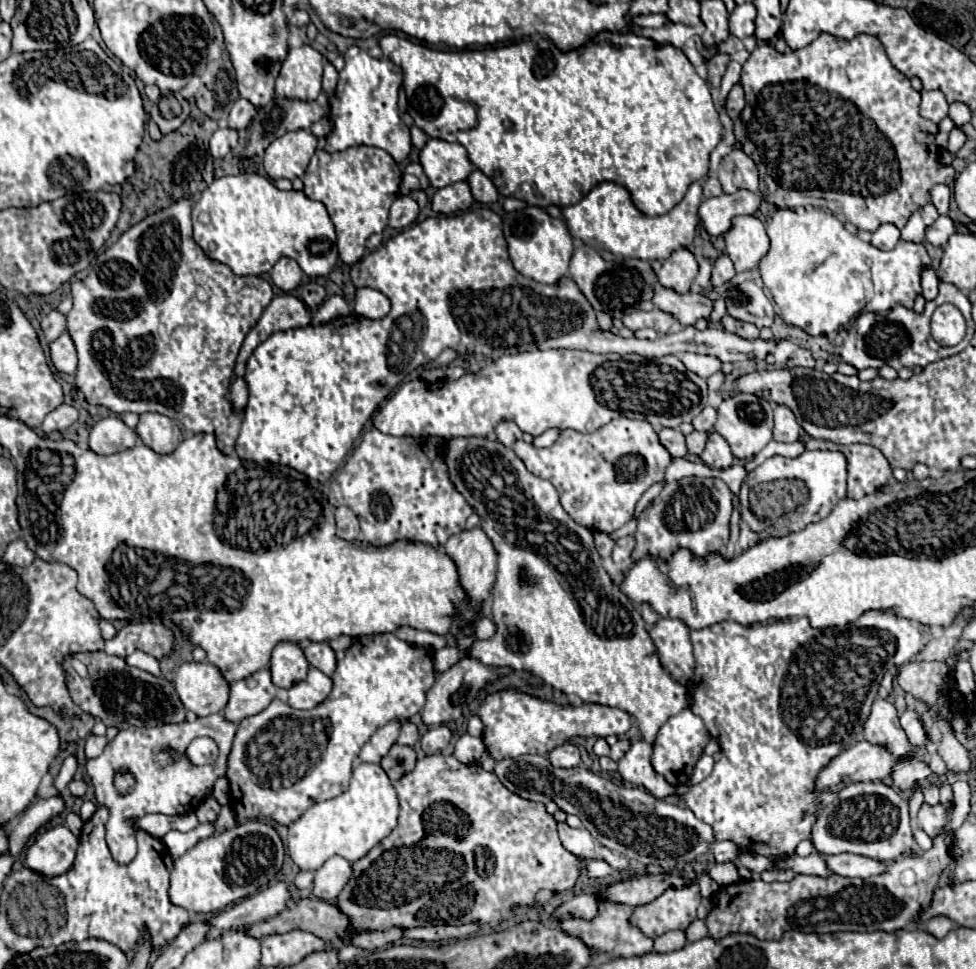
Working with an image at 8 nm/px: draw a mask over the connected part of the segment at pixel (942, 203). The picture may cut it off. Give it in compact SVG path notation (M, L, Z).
M935 185L931 189L931 203L937 207L939 215L949 213L949 201L951 201L951 189L947 185Z

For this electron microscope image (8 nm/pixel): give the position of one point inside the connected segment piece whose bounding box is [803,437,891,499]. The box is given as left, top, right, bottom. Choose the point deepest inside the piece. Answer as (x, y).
(867, 469)

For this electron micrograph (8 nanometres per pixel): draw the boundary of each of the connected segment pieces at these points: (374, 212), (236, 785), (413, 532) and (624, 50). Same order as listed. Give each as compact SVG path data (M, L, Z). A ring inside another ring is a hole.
M357 145L339 153L327 153L319 149L315 151L305 171L303 193L327 207L337 231L339 259L343 263L357 263L365 253L367 237L373 233L381 233L387 227L389 207L399 195L399 181L401 169L395 159L383 149Z
M393 633L359 637L353 639L351 647L345 651L345 657L337 661L337 669L331 679L331 695L309 711L291 709L287 703L275 697L267 709L245 717L239 723L225 773L231 787L229 805L237 813L237 819L269 817L281 825L289 825L299 819L313 803L341 795L349 787L353 761L357 759L361 747L371 739L371 735L391 721L407 721L421 711L425 693L435 683L433 655L423 647L399 641L399 637Z
M379 429L365 431L359 447L351 453L337 479L331 481L329 503L333 507L347 505L349 509L353 509L353 513L359 519L367 521L375 529L379 545L389 545L399 539L409 539L409 541L429 543L433 547L445 547L451 535L465 529L465 521L473 513L473 509L471 505L467 505L465 497L455 489L455 485L451 485L443 443L445 441L441 437L431 437L431 435L413 439L413 437L385 435Z
M625 33L623 39L619 35L619 37L615 37L615 41L611 39L611 41L601 41L601 43L599 41L589 43L585 47L581 47L577 51L569 51L569 53L561 53L545 37L535 37L535 43L525 39L525 41L503 45L503 47L469 49L469 51L437 51L437 49L429 49L425 45L411 43L409 39L397 37L397 35L383 35L379 39L379 45L383 49L383 55L389 57L393 63L399 63L399 67L403 69L403 87L407 91L407 101L409 101L407 113L413 117L415 125L421 127L429 137L461 143L467 149L471 163L493 181L493 185L497 187L497 191L503 197L515 197L515 199L521 199L521 201L535 205L535 207L547 207L547 205L569 207L569 205L579 203L595 185L599 185L603 181L613 181L613 183L627 187L635 207L641 213L645 213L649 217L665 215L685 197L687 187L691 183L695 183L707 175L709 155L721 139L723 127L719 121L719 113L713 105L713 97L709 93L709 83L699 77L699 73L695 71L691 61L685 57L685 53L673 45L657 47L655 41L641 37L641 35L635 35L635 33Z

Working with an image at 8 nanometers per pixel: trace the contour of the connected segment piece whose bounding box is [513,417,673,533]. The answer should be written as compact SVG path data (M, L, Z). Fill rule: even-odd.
M627 417L609 421L595 433L565 429L559 439L545 449L517 441L513 451L533 475L555 485L563 509L575 523L605 533L621 529L633 517L641 495L651 485L663 481L665 469L673 461L667 449L659 445L657 429L649 421L633 421Z

